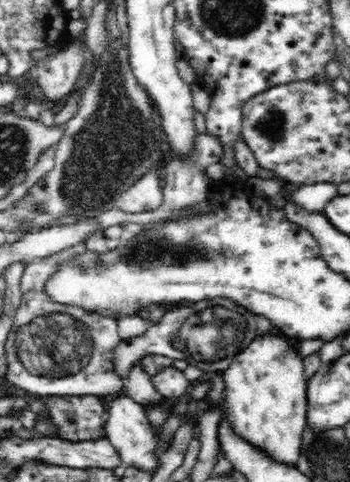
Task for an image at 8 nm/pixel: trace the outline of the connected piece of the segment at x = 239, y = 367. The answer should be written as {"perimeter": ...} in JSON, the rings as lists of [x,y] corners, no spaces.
{"perimeter":[[[280,334],[256,336],[224,370],[227,414],[233,430],[276,461],[297,466],[301,432],[307,425],[307,380],[296,346]]]}

